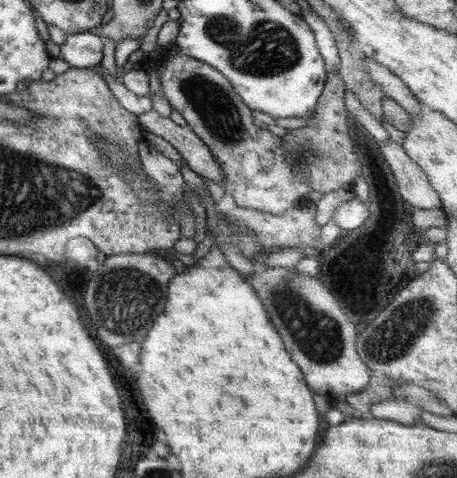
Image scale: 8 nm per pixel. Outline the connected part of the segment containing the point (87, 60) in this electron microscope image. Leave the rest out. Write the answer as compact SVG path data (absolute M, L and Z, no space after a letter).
M89 33L67 34L60 46L60 57L71 67L88 68L102 62L104 38Z

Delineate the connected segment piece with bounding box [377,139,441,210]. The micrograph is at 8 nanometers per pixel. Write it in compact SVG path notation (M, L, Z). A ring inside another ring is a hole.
M391 139L377 142L382 157L392 169L401 197L412 206L424 210L441 208L439 194L428 182L427 174L409 158L404 148Z

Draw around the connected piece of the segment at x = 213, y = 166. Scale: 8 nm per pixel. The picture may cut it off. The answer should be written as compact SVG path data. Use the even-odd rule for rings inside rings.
M157 110L138 115L140 126L168 141L184 158L184 162L200 177L216 184L224 184L224 175L210 148L192 130L182 128L172 119L161 116Z

